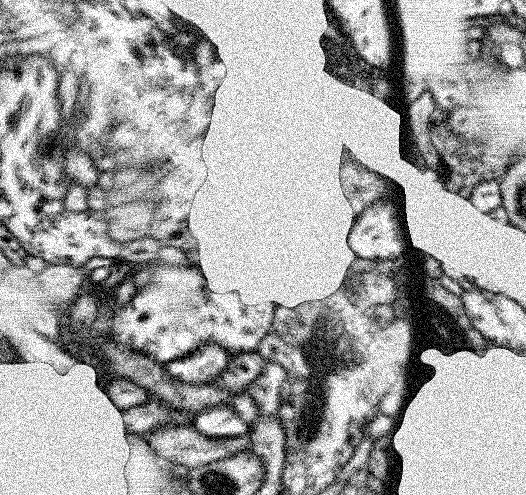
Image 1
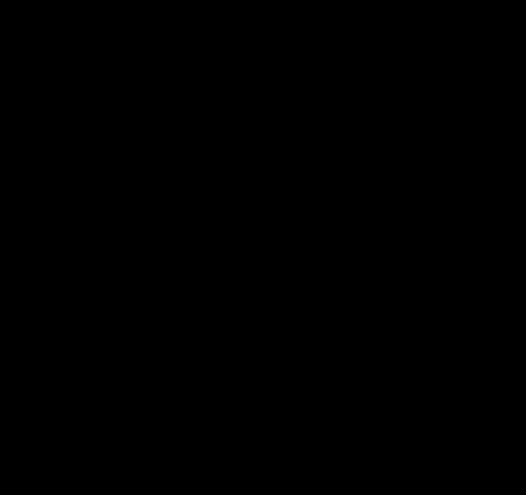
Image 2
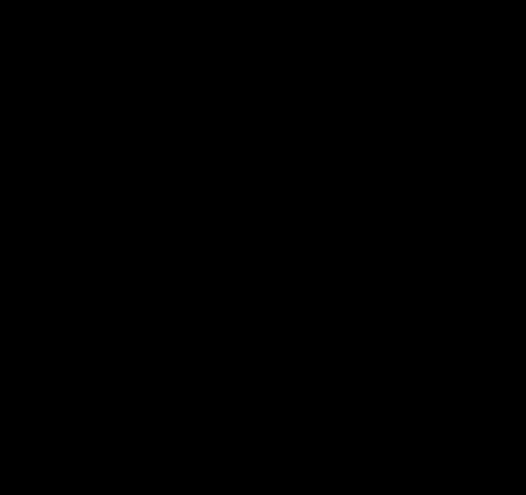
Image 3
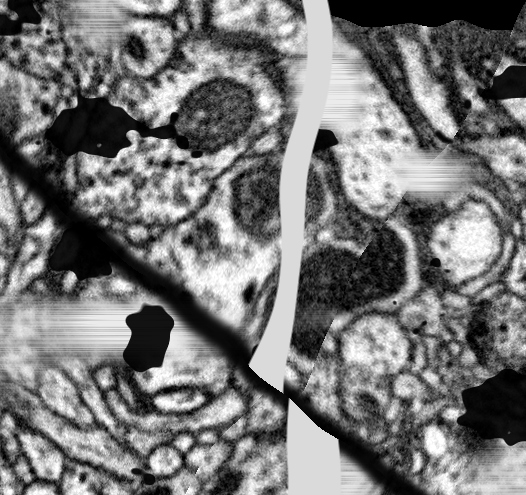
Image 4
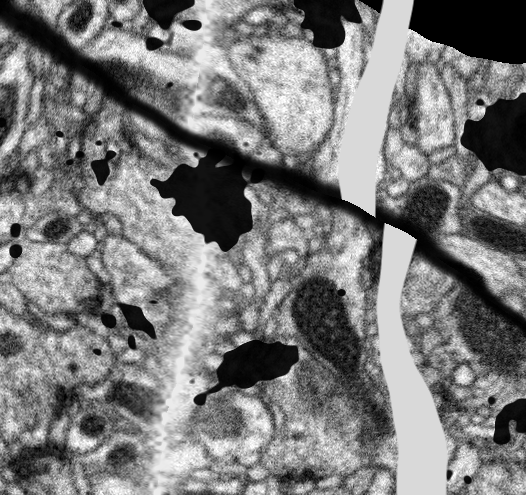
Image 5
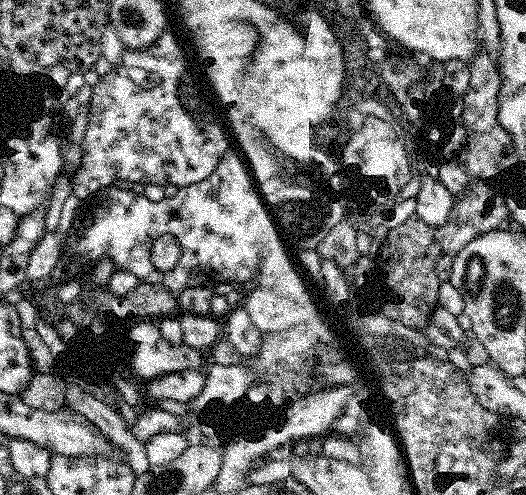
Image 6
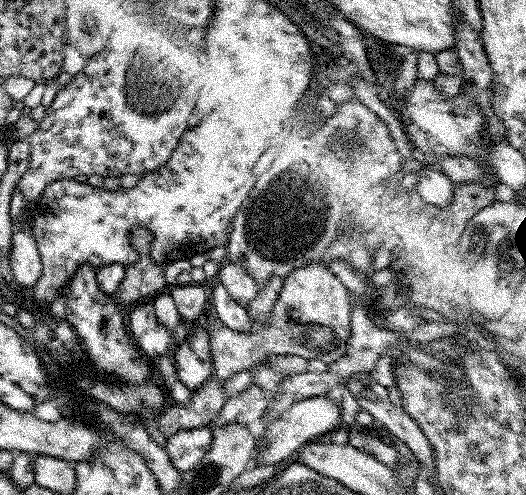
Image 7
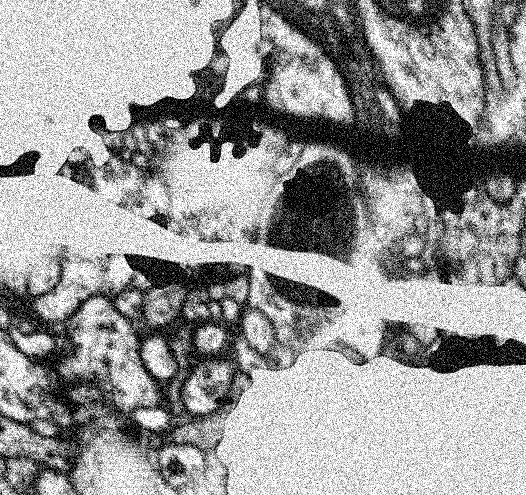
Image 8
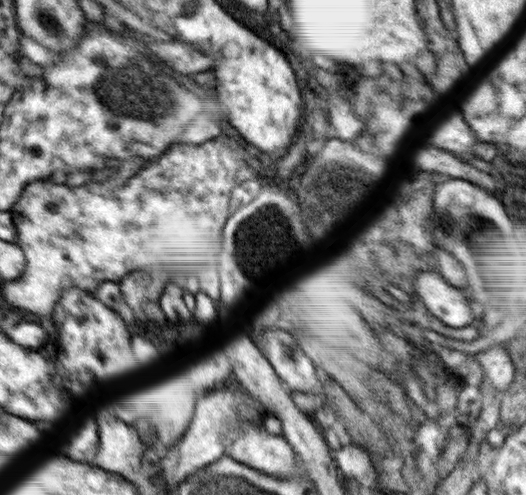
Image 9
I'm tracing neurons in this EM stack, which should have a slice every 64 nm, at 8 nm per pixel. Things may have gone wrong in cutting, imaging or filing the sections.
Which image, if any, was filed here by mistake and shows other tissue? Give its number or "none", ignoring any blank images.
5

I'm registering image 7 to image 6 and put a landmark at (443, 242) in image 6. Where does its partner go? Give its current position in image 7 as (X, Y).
(445, 218)

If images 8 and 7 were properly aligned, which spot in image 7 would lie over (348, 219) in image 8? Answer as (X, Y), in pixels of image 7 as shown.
(319, 212)

